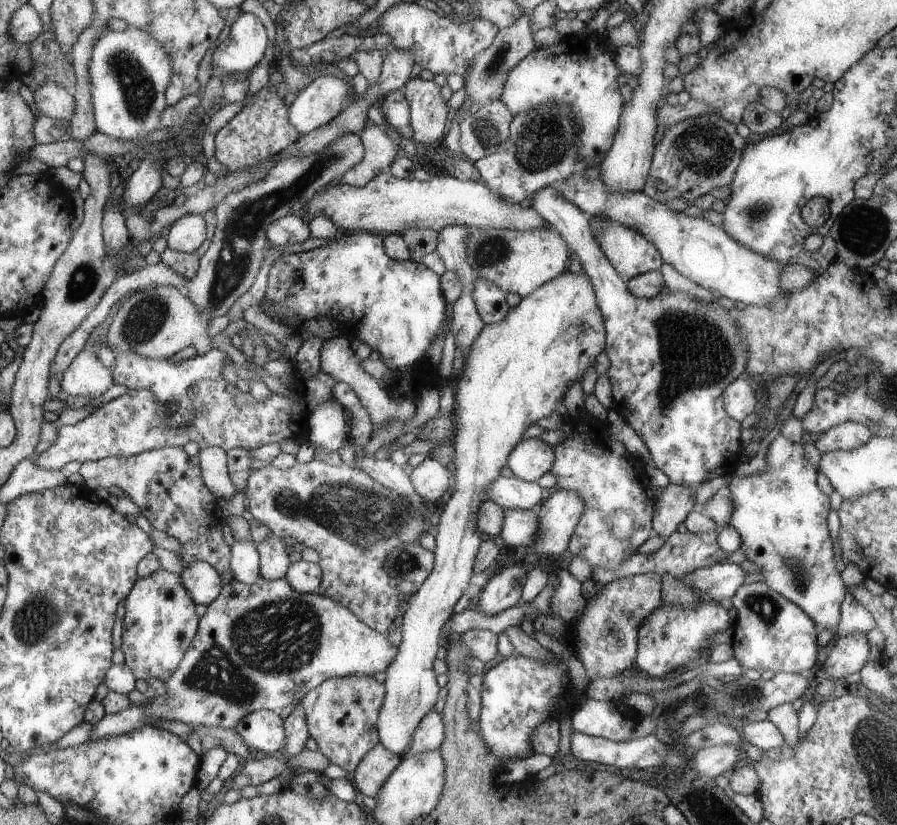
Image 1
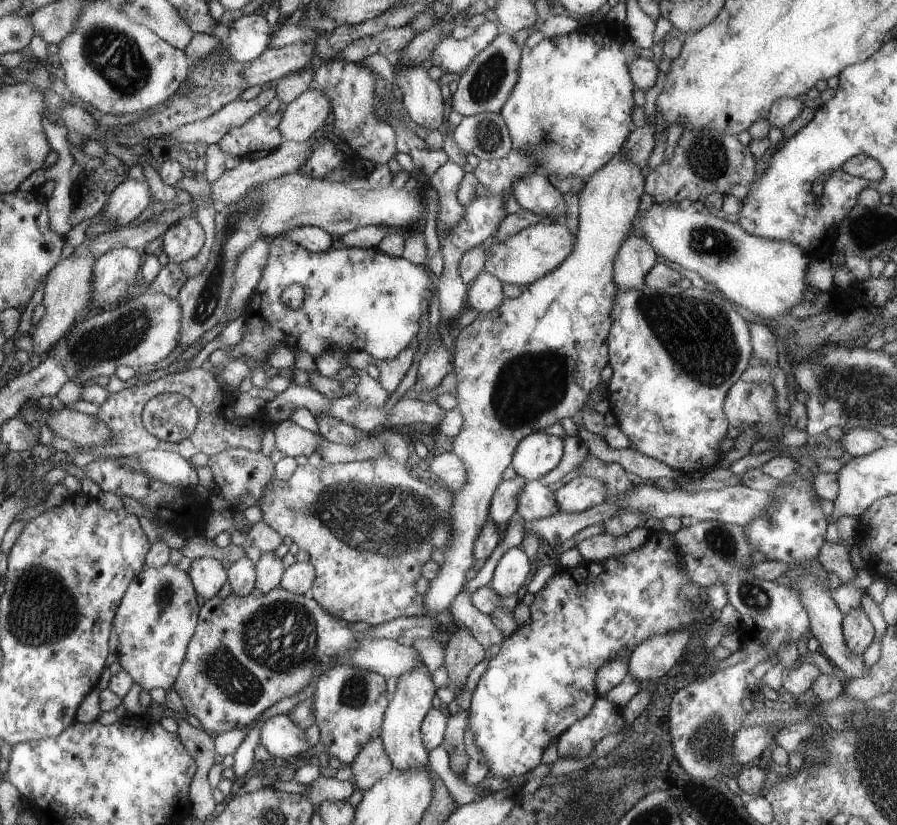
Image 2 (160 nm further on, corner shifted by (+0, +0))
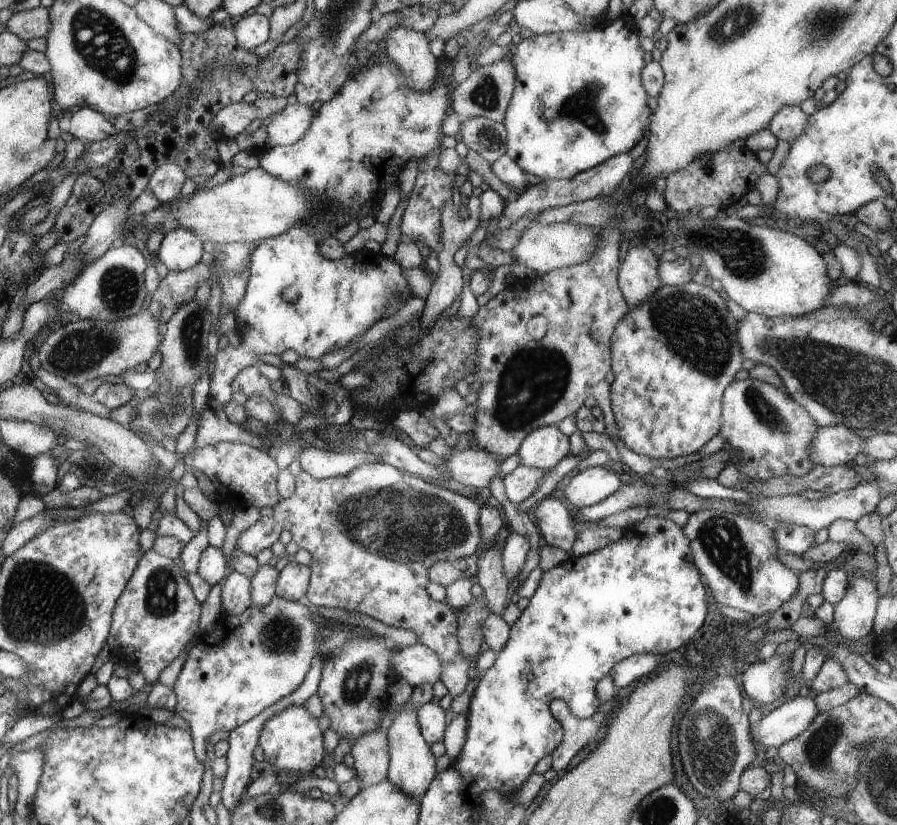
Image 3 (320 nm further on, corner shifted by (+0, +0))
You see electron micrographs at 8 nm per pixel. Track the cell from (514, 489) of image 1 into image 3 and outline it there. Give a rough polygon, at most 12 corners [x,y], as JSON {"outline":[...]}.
{"outline":[[549,495],[530,513],[552,547],[570,555],[576,522],[560,500]]}

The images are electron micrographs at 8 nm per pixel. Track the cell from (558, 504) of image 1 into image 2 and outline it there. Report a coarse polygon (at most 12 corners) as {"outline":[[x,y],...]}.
{"outline":[[578,475],[555,491],[559,510],[584,512],[607,499],[599,479]]}

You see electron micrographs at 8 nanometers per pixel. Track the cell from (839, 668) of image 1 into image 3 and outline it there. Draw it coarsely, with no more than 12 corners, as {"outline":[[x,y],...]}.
{"outline":[[851,576],[834,605],[841,638],[873,632],[879,592],[875,582]]}

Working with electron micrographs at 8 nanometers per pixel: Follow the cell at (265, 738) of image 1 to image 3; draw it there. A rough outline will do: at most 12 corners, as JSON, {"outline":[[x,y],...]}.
{"outline":[[290,706],[258,745],[274,771],[312,772],[326,756],[318,720]]}

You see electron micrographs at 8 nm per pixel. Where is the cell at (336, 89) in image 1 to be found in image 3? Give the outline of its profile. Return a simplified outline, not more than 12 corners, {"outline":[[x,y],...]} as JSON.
{"outline":[[294,102],[272,117],[269,147],[301,140],[313,123],[310,104]]}

